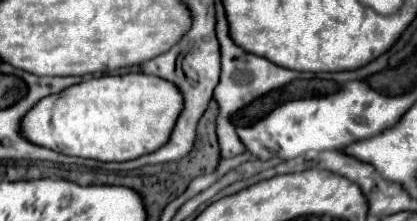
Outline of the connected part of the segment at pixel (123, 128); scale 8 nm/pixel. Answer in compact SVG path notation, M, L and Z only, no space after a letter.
M148 74L100 76L42 98L20 120L20 132L28 142L58 154L126 162L166 144L180 110L182 94L168 80Z

